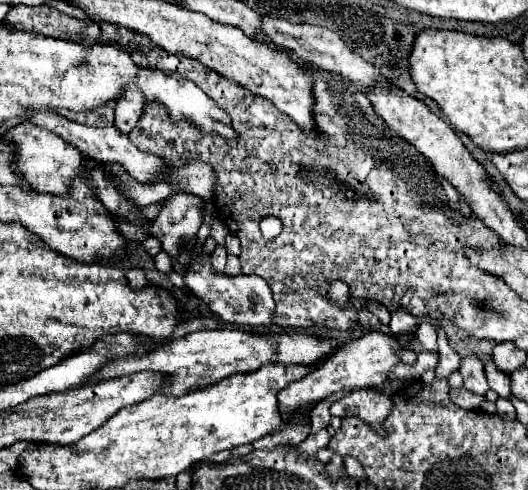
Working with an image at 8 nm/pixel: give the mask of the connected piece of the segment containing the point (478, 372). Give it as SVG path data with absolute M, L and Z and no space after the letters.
M464 357L460 365L460 375L464 379L464 387L476 395L486 395L490 389L484 375L484 363L478 357Z

